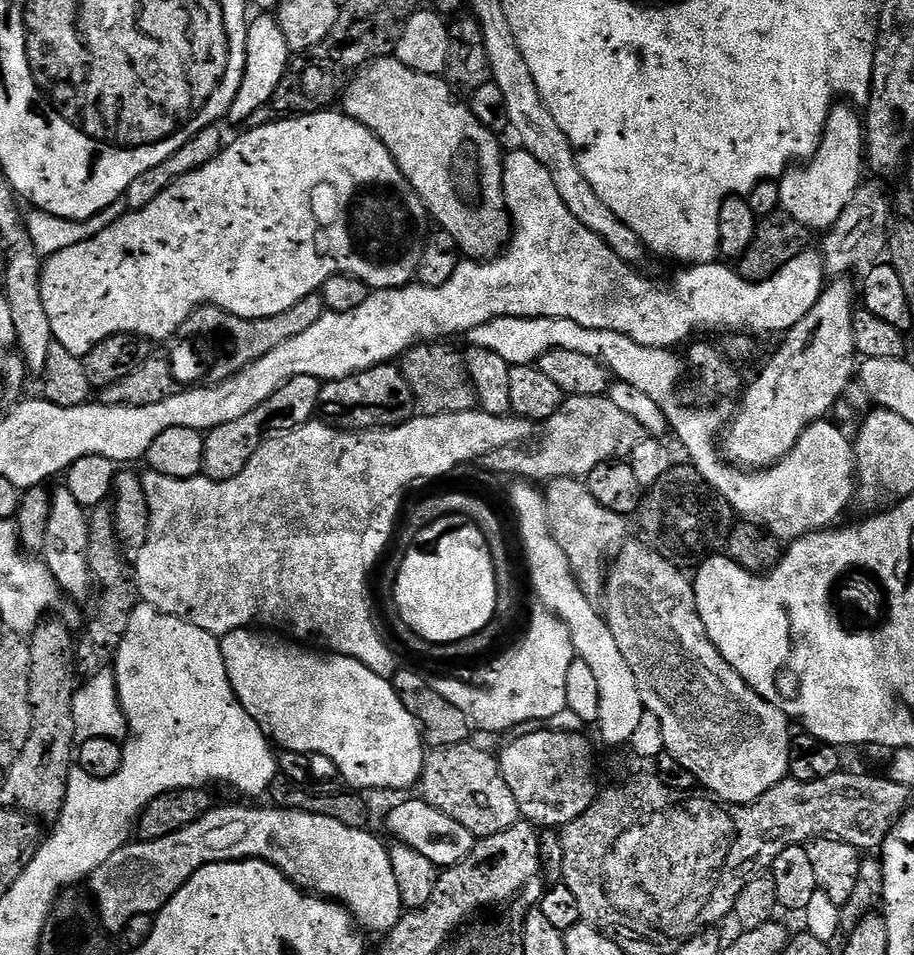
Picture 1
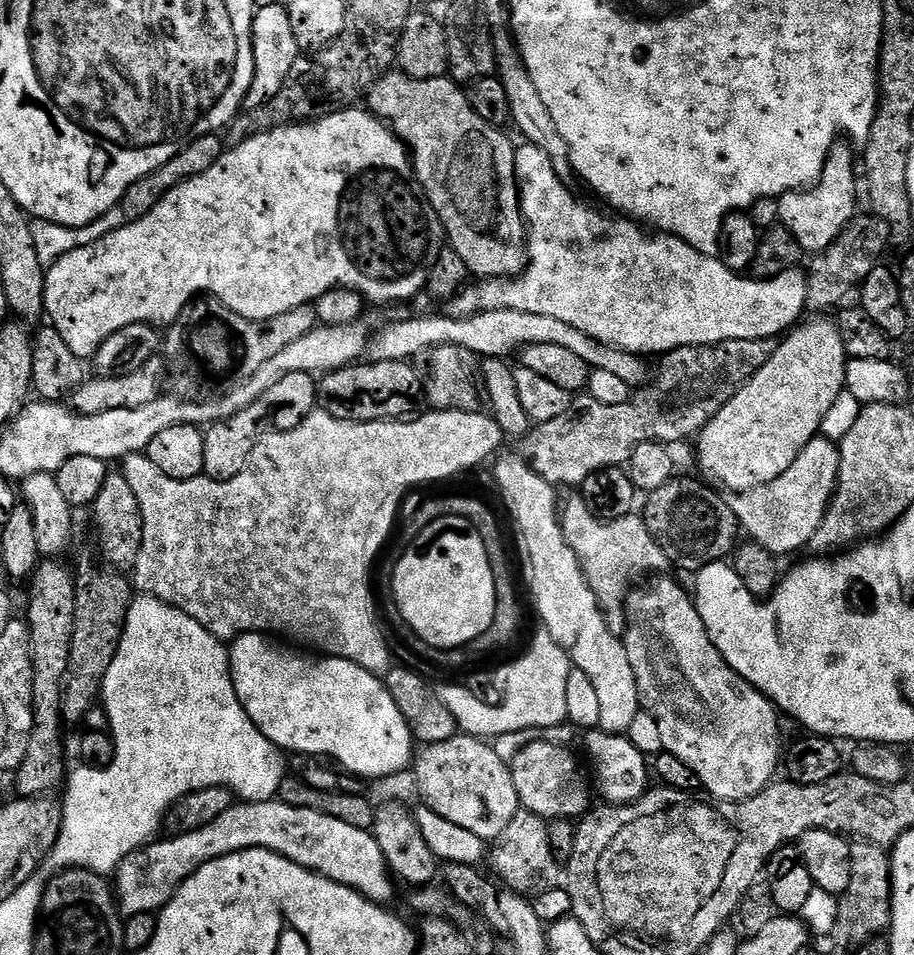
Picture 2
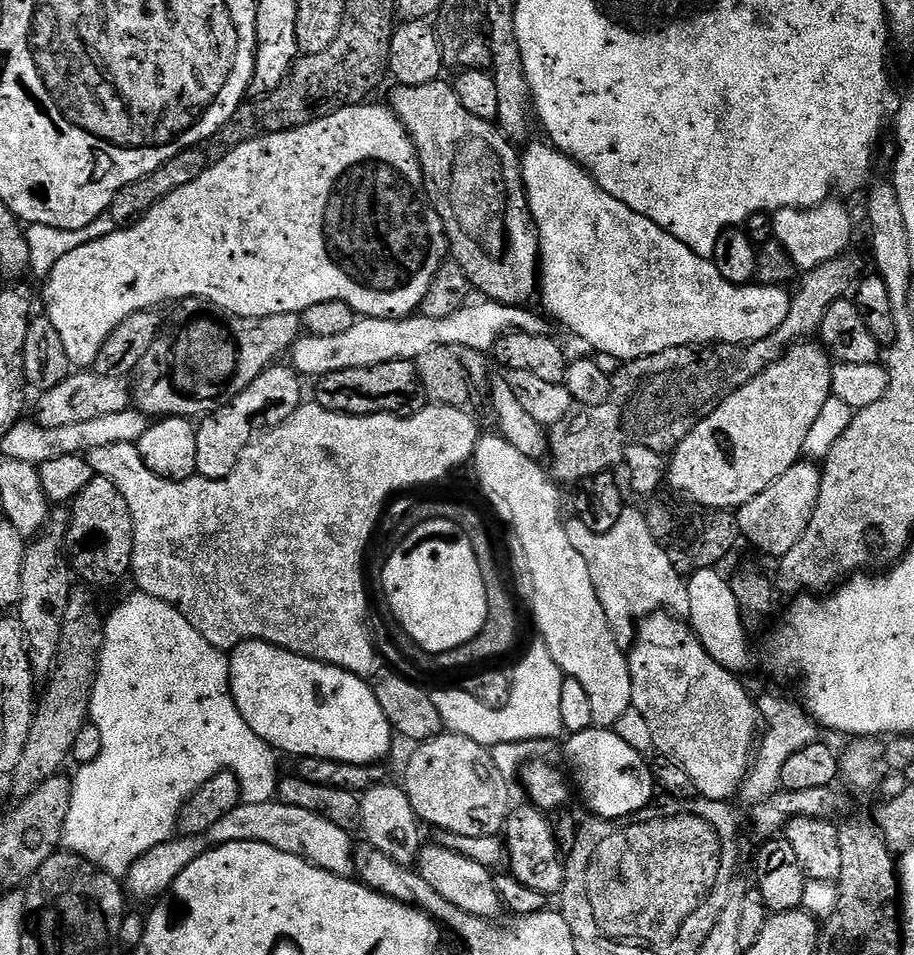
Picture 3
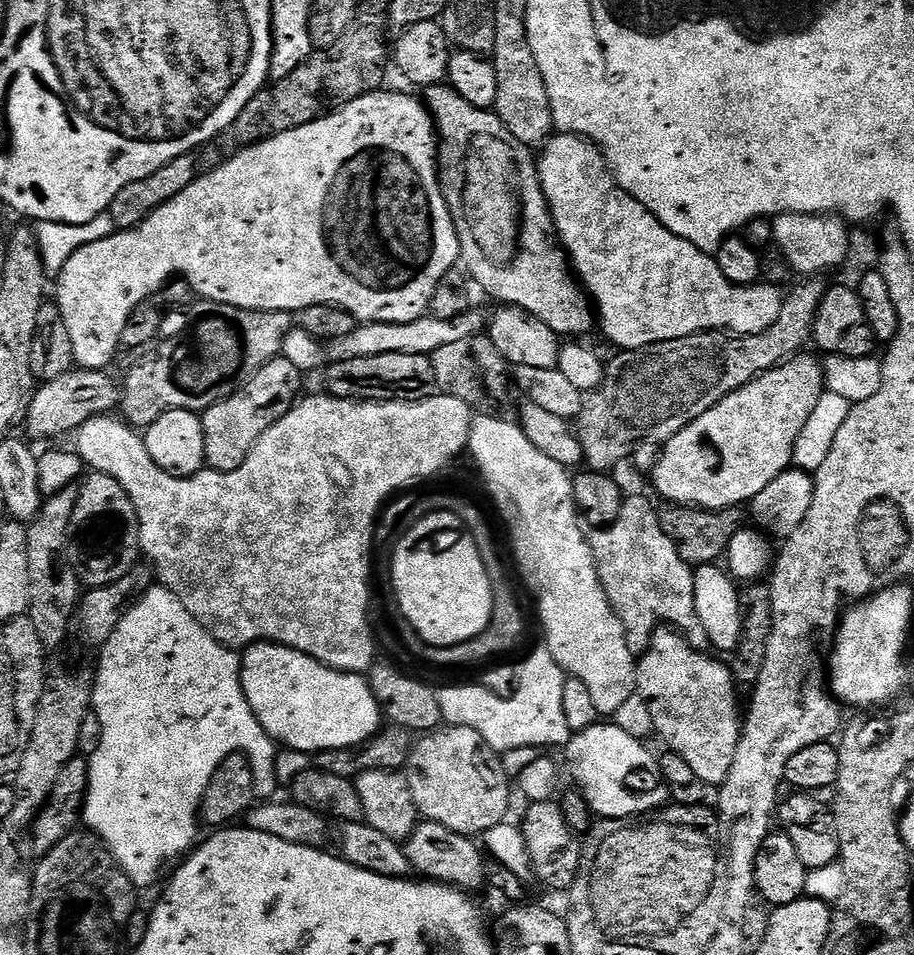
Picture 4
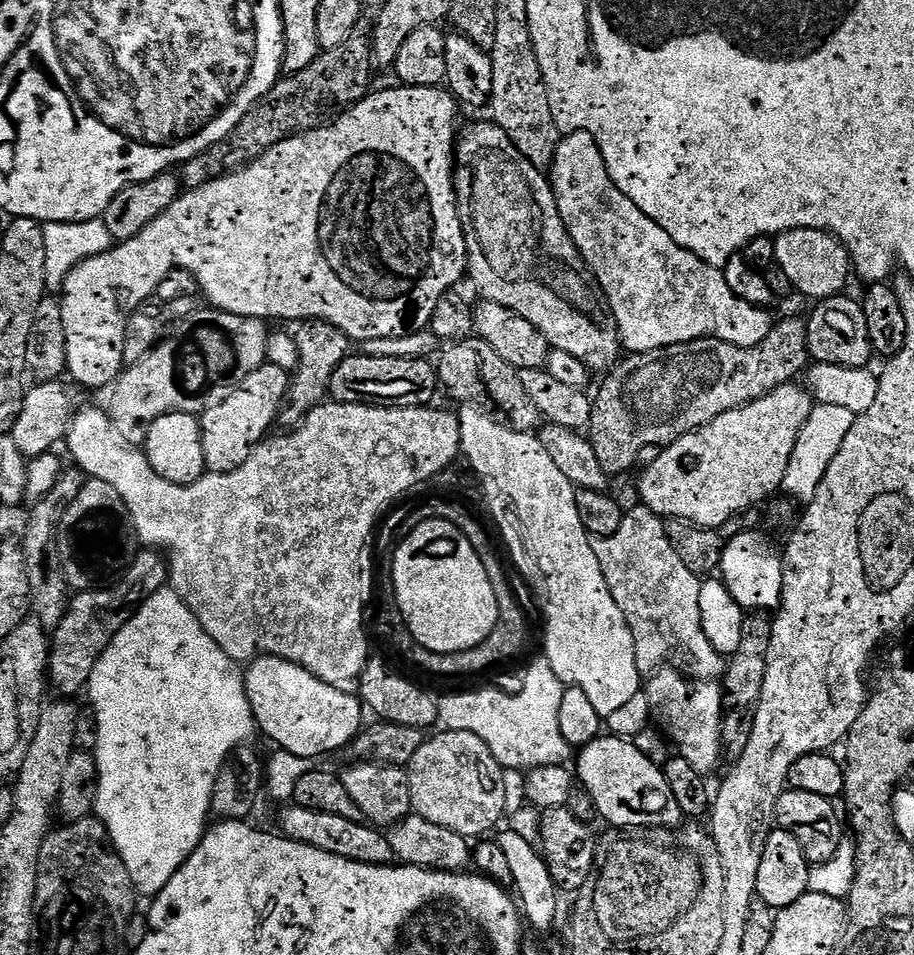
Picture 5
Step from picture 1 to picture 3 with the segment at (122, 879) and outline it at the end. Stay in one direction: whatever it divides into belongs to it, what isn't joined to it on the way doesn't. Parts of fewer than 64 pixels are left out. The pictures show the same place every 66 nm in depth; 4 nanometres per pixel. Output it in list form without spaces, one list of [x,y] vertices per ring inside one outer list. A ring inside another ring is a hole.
[[[241,802],[237,808],[230,810],[230,814],[226,814],[226,818],[210,826],[210,830],[203,836],[181,835],[150,850],[128,869],[126,888],[131,895],[133,892],[136,896],[163,897],[171,889],[172,883],[180,877],[182,870],[186,870],[186,866],[190,866],[190,862],[194,862],[194,858],[208,851],[210,846],[243,840],[266,842],[278,850],[286,850],[290,854],[309,860],[311,864],[317,864],[327,872],[351,877],[352,866],[354,870],[352,836],[353,833],[349,829],[340,828],[318,814],[310,814],[310,810],[298,810],[298,806],[279,802],[266,804]]]

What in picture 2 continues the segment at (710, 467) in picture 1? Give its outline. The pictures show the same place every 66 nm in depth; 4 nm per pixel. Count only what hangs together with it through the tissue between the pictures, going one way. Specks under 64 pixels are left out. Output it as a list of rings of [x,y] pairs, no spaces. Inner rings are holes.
[[[490,310],[475,312],[472,316],[420,316],[408,320],[394,322],[382,330],[376,331],[369,339],[367,357],[371,361],[394,361],[413,359],[420,351],[430,347],[458,346],[465,347],[479,358],[504,358],[512,352],[519,353],[520,349],[531,344],[550,342],[550,346],[563,346],[573,354],[578,354],[589,369],[601,368],[610,374],[622,378],[630,386],[643,386],[650,380],[650,364],[647,359],[635,356],[621,348],[610,344],[600,344],[590,334],[582,334],[567,322],[558,318],[549,318],[547,314],[530,314],[522,310]],[[817,438],[804,447],[798,458],[794,458],[794,466],[790,466],[786,474],[749,492],[735,493],[730,503],[746,536],[748,532],[747,539],[770,550],[777,558],[788,556],[799,548],[807,549],[836,493],[839,469],[839,447],[831,440]]]

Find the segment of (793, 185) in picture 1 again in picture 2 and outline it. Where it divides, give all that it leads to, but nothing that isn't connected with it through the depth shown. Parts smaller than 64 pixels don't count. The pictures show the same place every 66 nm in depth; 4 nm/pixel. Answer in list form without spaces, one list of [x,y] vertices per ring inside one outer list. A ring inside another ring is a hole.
[[[838,142],[828,152],[824,163],[824,169],[820,175],[820,181],[799,192],[787,192],[779,197],[780,201],[780,224],[794,234],[794,238],[800,244],[805,253],[815,254],[826,250],[848,228],[848,223],[855,220],[858,215],[856,209],[856,172],[858,176],[858,156],[852,153],[853,145],[848,142]]]

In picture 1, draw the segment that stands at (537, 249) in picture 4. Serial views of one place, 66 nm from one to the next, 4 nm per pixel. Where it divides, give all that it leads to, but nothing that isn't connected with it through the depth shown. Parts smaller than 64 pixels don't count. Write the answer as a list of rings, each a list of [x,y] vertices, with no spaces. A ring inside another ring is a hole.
[[[377,58],[373,60],[372,63],[366,64],[363,68],[359,69],[359,71],[347,81],[347,84],[342,92],[342,100],[344,96],[342,111],[344,115],[354,118],[354,122],[362,122],[362,126],[369,128],[372,133],[387,146],[390,150],[390,154],[398,162],[398,170],[408,179],[410,186],[418,194],[418,198],[422,198],[424,208],[428,211],[429,217],[431,217],[435,223],[437,220],[437,222],[440,223],[437,225],[439,225],[443,231],[448,232],[450,238],[454,238],[454,242],[460,247],[460,251],[465,257],[483,262],[492,259],[493,256],[499,256],[512,235],[512,220],[508,217],[508,207],[504,201],[504,157],[506,152],[505,149],[500,149],[501,137],[497,135],[497,133],[486,130],[486,126],[482,126],[482,122],[478,122],[478,118],[474,118],[471,107],[469,107],[465,101],[464,104],[460,101],[463,99],[457,95],[452,85],[449,84],[443,76],[418,74],[418,70],[410,70],[410,66],[402,66],[402,62],[398,59]]]

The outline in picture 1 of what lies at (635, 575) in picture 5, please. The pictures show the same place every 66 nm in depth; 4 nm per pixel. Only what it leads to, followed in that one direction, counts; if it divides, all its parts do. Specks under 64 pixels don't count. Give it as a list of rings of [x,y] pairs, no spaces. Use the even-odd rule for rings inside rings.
[[[580,478],[547,481],[544,509],[548,515],[548,529],[552,531],[554,542],[562,548],[562,554],[566,554],[566,562],[570,564],[572,576],[581,591],[590,598],[599,597],[604,591],[604,577],[610,557],[629,539],[629,521],[598,506],[587,483]]]

